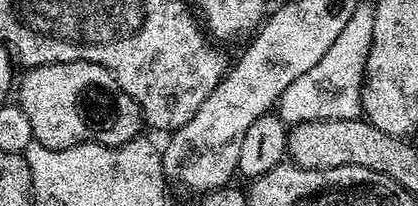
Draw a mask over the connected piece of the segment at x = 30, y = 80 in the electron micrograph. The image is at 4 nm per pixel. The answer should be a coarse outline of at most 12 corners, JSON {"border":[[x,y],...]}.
{"border":[[100,64],[31,66],[16,102],[34,141],[119,146],[136,100]]}

